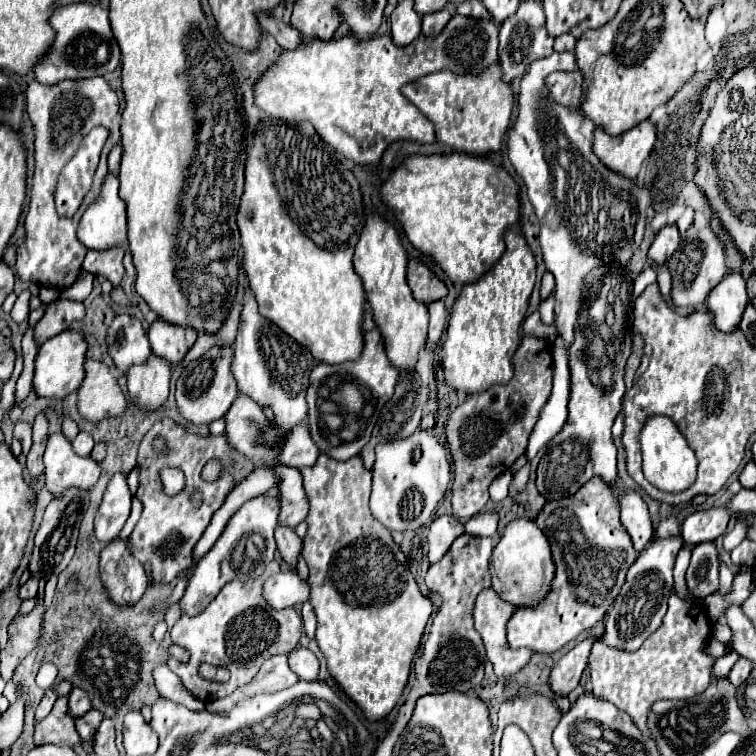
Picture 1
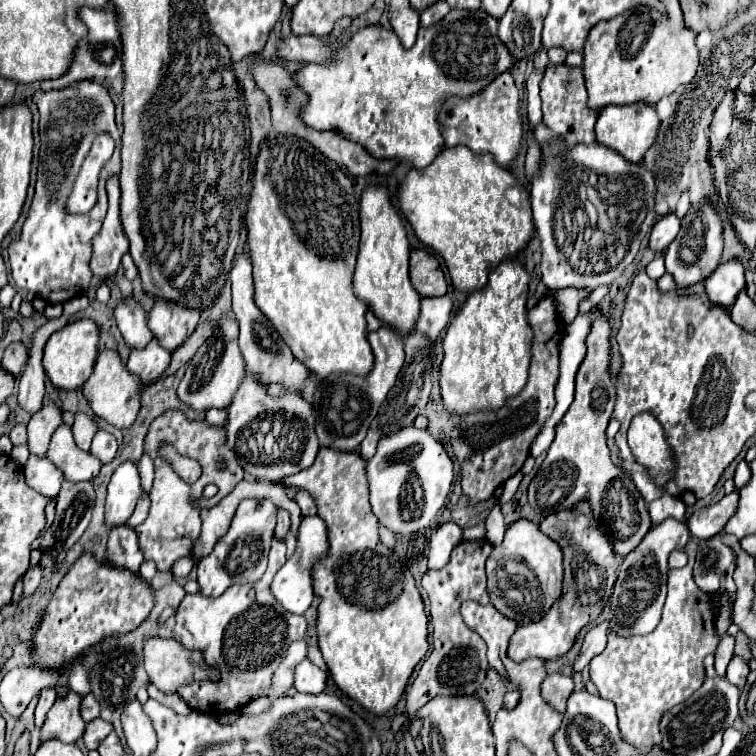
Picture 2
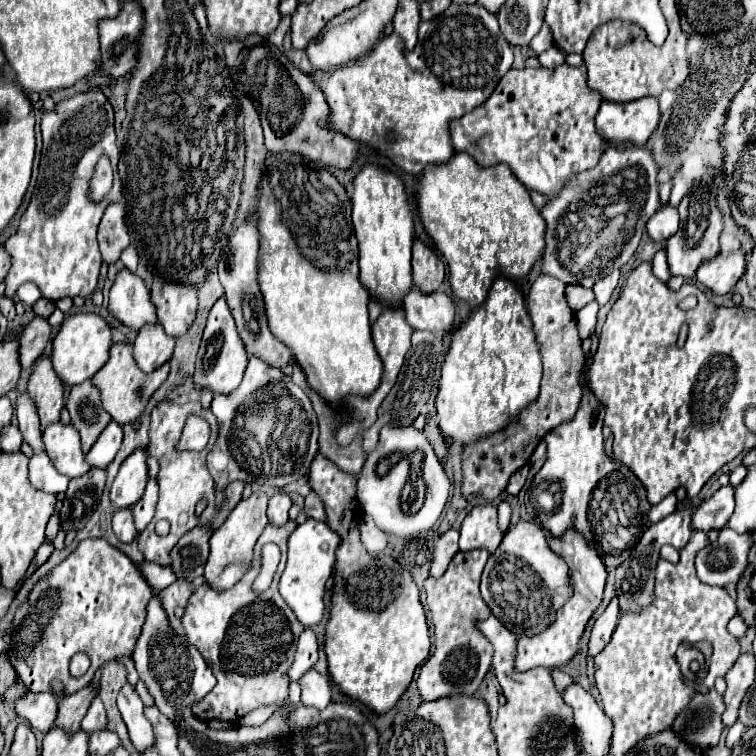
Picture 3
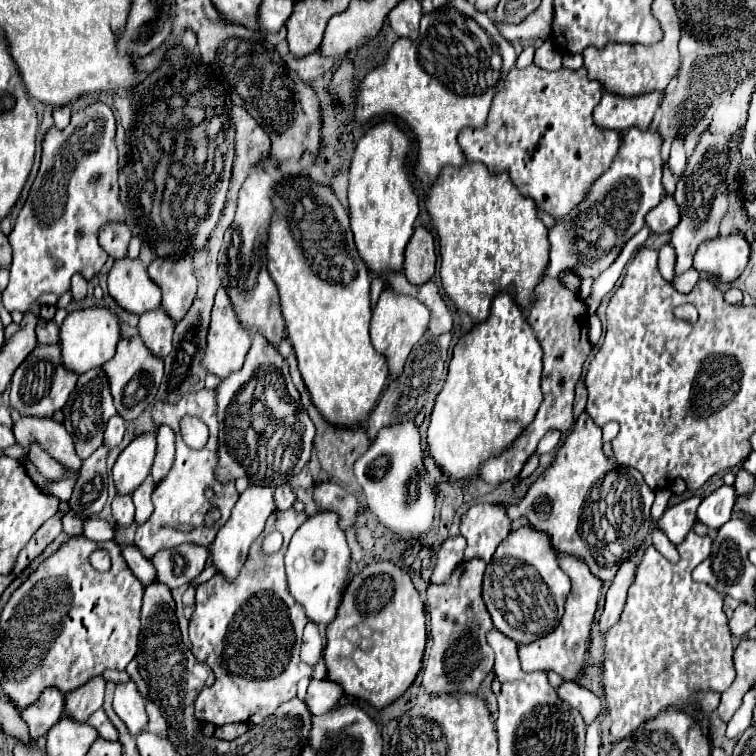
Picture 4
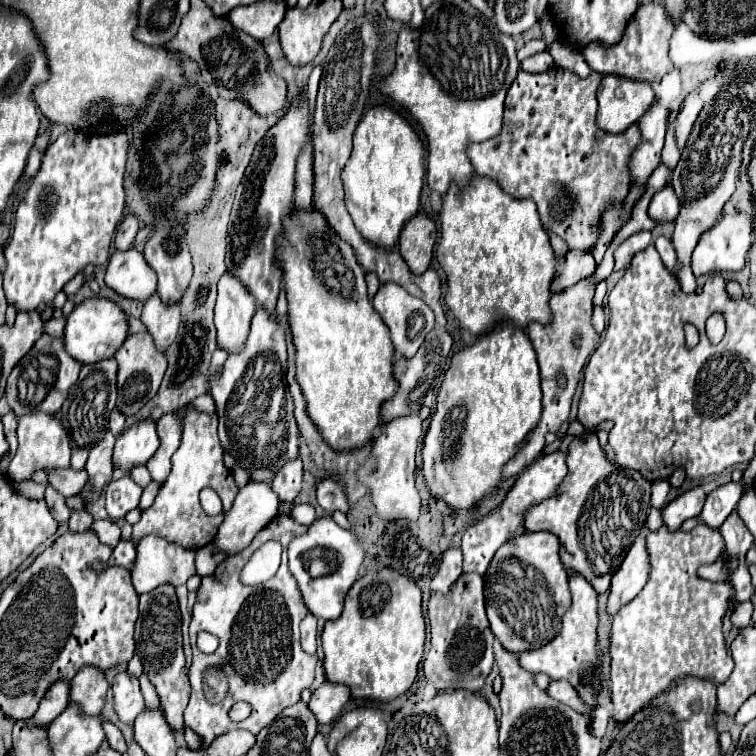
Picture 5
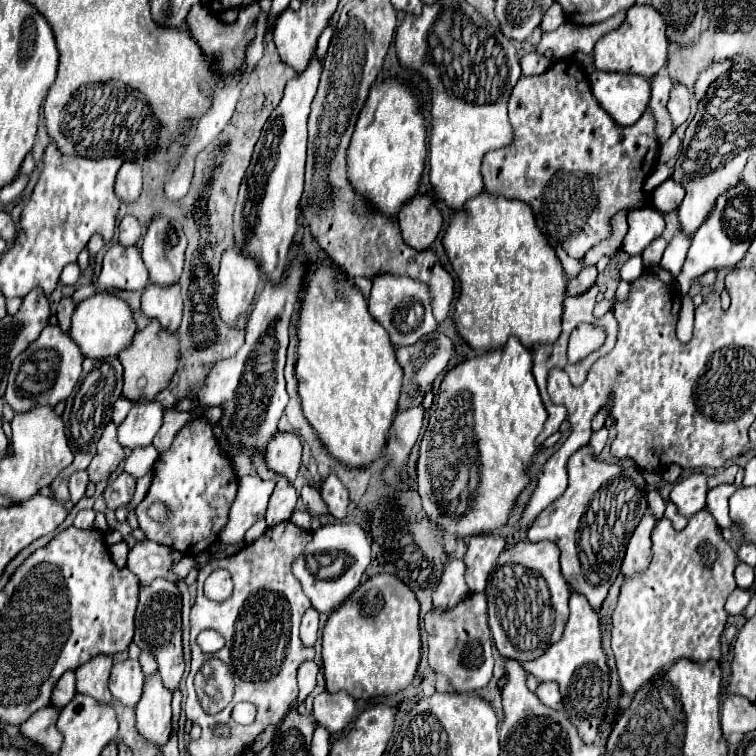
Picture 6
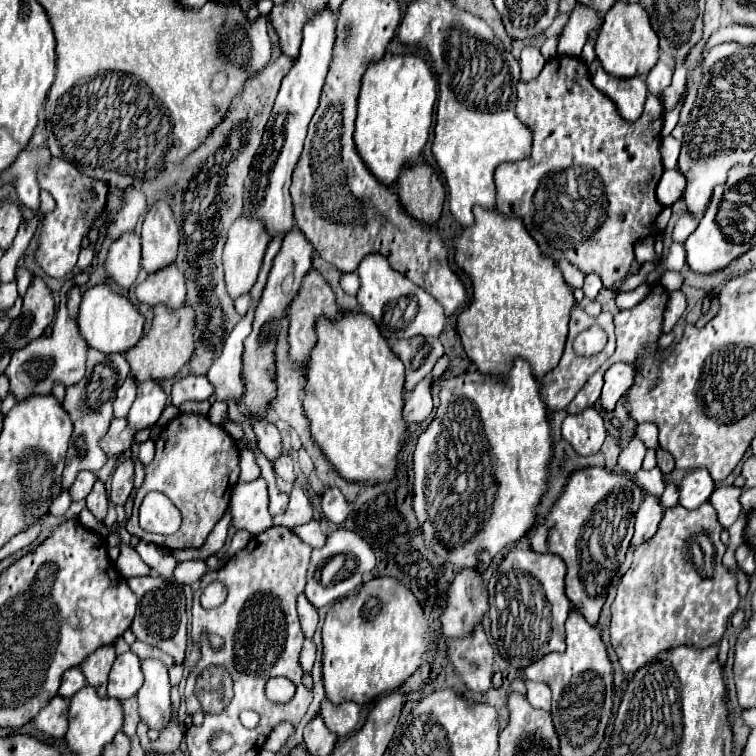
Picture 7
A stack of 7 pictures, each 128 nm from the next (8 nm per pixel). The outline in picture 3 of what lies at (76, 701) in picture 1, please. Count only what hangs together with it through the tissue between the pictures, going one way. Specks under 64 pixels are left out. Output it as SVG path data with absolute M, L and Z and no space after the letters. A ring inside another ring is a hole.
M98 696L92 700L84 720L82 720L82 730L84 732L94 732L94 730L100 730L100 728L106 728L106 712L104 712L104 706L102 702L98 700Z

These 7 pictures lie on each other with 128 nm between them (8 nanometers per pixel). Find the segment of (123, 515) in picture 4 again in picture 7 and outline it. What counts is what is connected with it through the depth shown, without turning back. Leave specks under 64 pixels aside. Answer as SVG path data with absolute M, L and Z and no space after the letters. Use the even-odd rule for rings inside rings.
M124 460L116 472L112 474L112 482L110 482L110 500L118 506L124 506L130 492L134 488L134 464L132 460Z

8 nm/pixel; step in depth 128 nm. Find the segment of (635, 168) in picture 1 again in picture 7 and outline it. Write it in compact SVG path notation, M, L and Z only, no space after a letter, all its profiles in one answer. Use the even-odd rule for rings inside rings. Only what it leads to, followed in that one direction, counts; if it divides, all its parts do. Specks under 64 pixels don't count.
M594 60L590 66L590 78L592 78L592 84L614 102L614 106L618 108L618 112L624 120L636 122L640 118L646 96L648 96L646 82L642 76L616 78L616 76L610 76L608 72L604 72L600 62Z

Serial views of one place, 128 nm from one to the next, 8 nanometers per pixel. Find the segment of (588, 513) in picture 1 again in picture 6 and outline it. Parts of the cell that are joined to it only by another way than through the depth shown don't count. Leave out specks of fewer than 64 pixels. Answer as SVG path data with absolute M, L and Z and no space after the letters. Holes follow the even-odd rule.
M572 592L570 596L570 616L564 626L562 638L552 644L540 658L522 662L522 668L536 676L540 682L554 680L560 684L560 690L564 692L564 704L566 712L572 716L572 722L576 724L580 738L584 742L594 742L598 734L598 726L602 724L604 712L608 708L608 666L606 666L606 654L600 646L600 620L594 608L588 604L584 594Z

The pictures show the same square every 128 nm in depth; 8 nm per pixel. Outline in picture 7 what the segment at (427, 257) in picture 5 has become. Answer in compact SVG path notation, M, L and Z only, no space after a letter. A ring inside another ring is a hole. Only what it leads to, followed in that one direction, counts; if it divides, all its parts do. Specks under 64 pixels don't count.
M428 164L406 168L396 184L400 208L422 224L436 224L442 216L444 188Z

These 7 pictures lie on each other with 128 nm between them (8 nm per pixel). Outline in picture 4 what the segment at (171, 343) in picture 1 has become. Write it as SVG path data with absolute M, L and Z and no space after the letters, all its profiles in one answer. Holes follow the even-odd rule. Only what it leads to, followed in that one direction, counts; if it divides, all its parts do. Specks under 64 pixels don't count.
M156 258L148 268L148 276L162 290L162 308L166 314L174 322L180 322L196 296L192 258Z

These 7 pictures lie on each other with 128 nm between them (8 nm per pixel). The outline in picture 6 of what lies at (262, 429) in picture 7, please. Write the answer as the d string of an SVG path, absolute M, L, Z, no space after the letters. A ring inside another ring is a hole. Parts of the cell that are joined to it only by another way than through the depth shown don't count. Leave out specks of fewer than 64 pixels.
M278 432L268 444L266 466L274 474L284 476L292 484L296 480L300 464L302 464L302 444L298 436L288 432Z

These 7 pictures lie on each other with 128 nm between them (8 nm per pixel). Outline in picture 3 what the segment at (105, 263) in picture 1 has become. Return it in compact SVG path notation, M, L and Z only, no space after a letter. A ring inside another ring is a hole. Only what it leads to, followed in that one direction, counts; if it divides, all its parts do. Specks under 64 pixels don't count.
M114 202L106 208L104 218L100 222L98 228L98 242L100 242L100 254L102 254L102 262L106 264L114 264L118 262L122 250L132 244L132 238L128 234L126 222L124 222L124 204L122 202Z

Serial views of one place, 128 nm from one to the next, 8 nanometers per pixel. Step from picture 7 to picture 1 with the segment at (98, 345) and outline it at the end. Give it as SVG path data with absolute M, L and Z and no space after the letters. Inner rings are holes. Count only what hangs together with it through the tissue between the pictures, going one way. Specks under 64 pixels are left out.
M64 330L62 334L46 340L38 354L36 354L36 362L34 362L34 378L32 378L32 386L34 392L42 398L66 398L70 392L74 392L78 388L78 384L84 380L84 360L86 360L86 340L82 338L82 334L72 332L72 330Z

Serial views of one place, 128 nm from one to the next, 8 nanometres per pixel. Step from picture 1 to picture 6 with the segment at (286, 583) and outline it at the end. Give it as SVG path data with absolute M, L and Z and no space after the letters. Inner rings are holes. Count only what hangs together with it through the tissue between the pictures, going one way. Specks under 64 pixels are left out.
M338 522L338 524L326 524L320 526L312 540L304 548L306 554L298 556L292 564L292 574L298 578L298 582L304 588L304 594L310 598L312 608L318 612L330 614L332 610L340 608L346 598L358 588L364 570L370 564L370 542L366 532L352 522ZM304 556L314 556L320 562L320 570L312 574L306 566Z

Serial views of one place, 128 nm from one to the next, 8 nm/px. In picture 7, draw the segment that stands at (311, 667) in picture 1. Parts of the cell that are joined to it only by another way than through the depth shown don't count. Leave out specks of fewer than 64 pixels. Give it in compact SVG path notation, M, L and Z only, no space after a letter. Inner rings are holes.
M324 700L320 704L320 716L324 720L324 724L328 726L328 730L332 730L334 734L348 736L354 732L358 720L360 720L360 706L356 702L340 702L340 704L332 704L330 700Z

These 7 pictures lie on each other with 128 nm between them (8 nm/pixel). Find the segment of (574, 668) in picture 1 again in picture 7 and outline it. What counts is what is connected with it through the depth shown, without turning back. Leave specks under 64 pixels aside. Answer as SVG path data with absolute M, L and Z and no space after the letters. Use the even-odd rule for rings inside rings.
M646 496L646 500L640 504L640 510L636 514L636 526L634 526L634 536L630 546L636 548L642 542L646 542L648 538L652 538L656 534L656 528L662 520L664 508L660 506L660 500L654 496Z

